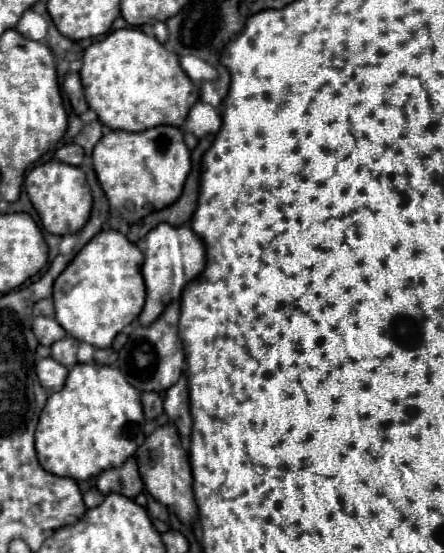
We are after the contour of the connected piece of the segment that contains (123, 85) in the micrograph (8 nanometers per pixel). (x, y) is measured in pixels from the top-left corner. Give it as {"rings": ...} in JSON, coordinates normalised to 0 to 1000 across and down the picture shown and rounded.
{"rings":[[[275,51],[248,58],[234,72],[203,80],[189,90],[185,105],[189,119],[180,127],[180,145],[189,156],[189,174],[198,195],[212,199],[234,228],[248,235],[279,235],[279,239],[324,239],[329,231],[351,231],[365,224],[378,228],[414,228],[414,217],[428,195],[450,181],[446,156],[410,130],[401,101],[378,94],[351,69],[329,65],[306,51]]]}

